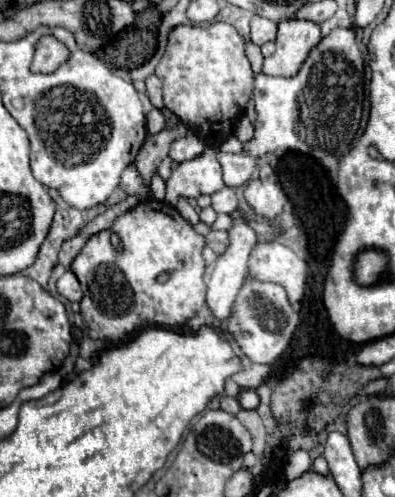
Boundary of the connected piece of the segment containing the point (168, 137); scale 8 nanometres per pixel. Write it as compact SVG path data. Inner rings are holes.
M179 124L177 128L171 128L171 130L161 130L159 134L155 136L147 136L145 142L143 142L143 148L139 150L139 156L135 160L135 170L139 172L139 176L143 178L143 182L147 186L151 186L151 178L153 178L153 172L157 172L161 160L167 156L169 152L169 146L175 138L179 136L187 136L187 134L195 134L187 124Z

